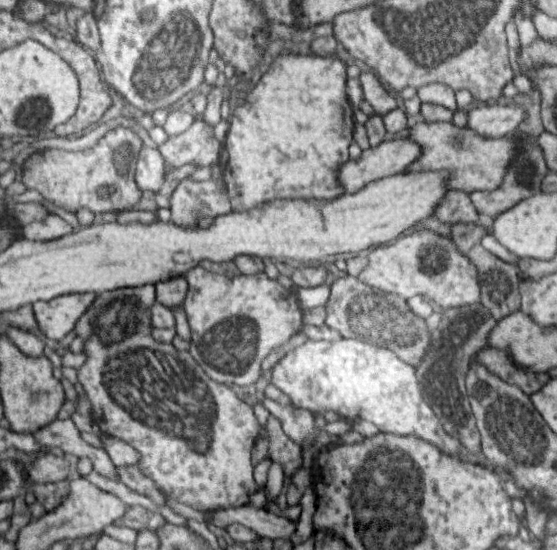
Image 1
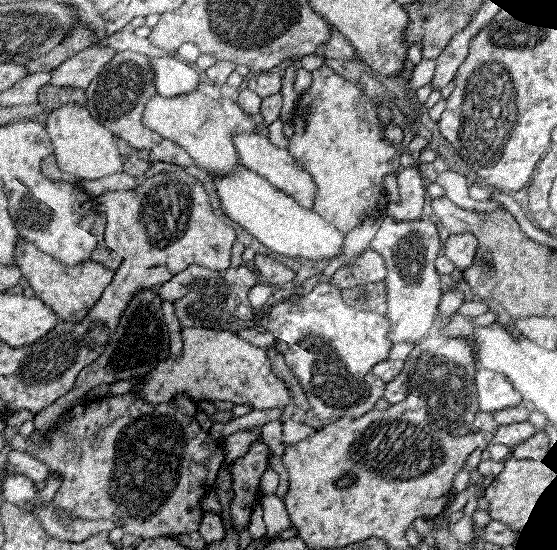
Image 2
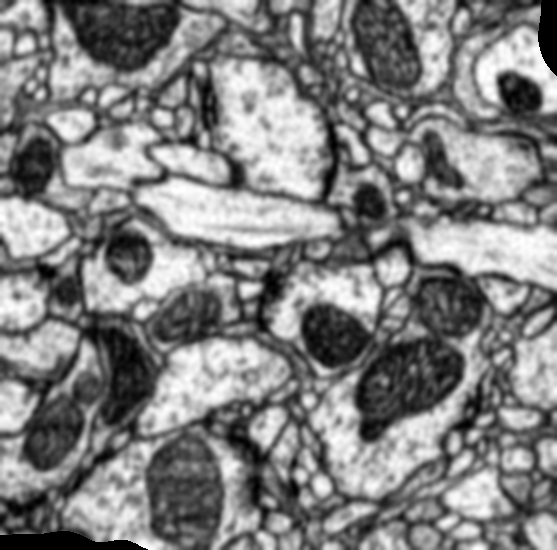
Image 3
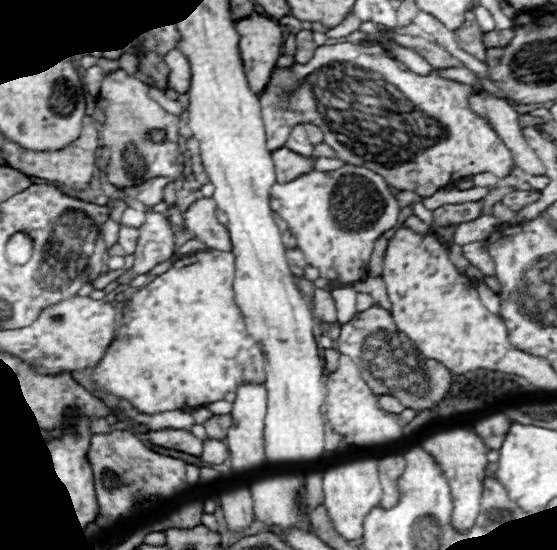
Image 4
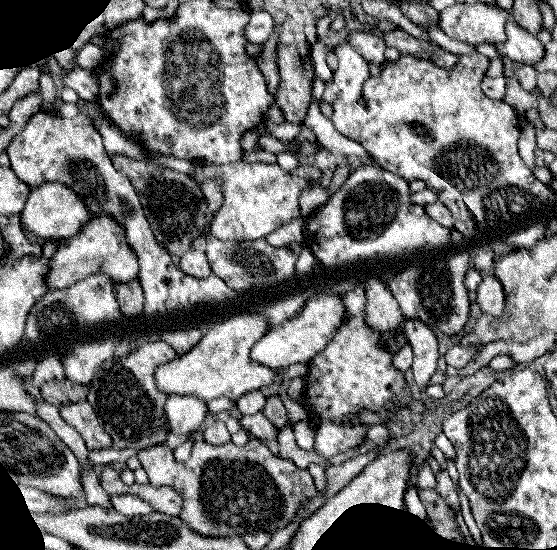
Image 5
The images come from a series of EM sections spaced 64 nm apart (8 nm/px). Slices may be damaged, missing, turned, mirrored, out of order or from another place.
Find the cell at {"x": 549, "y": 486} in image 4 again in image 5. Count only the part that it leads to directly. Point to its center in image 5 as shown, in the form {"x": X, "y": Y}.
{"x": 52, "y": 210}

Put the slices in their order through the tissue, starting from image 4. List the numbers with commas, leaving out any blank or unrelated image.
4, 1, 3, 2, 5

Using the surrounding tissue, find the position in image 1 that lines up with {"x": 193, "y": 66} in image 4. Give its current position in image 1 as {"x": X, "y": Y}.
{"x": 52, "y": 249}

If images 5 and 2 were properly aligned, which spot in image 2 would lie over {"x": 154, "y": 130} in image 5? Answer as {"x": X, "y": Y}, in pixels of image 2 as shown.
{"x": 117, "y": 408}

